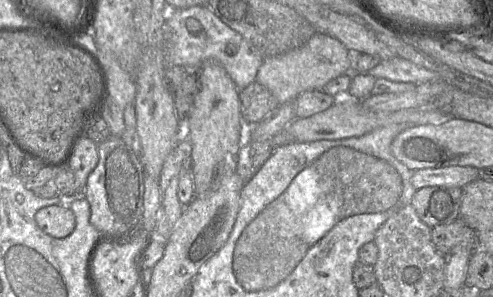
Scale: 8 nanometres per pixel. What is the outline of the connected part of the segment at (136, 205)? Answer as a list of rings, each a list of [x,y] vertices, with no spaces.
[[[110,135],[104,142],[97,145],[98,163],[89,174],[85,188],[85,198],[90,205],[90,222],[99,232],[98,237],[112,241],[129,240],[142,229],[144,168],[139,157],[118,136]]]

